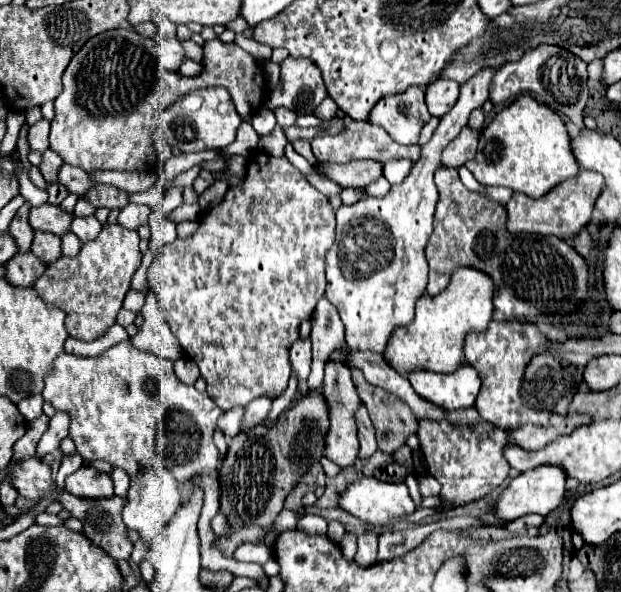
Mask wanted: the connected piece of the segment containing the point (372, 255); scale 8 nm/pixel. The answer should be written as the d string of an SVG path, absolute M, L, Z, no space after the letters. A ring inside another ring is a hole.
M487 66L481 68L475 76L471 76L465 84L461 84L461 94L457 104L451 112L441 116L441 122L433 134L433 138L423 146L421 156L417 162L413 162L413 168L409 176L401 182L391 186L389 194L383 198L361 198L359 202L351 206L341 206L337 210L337 238L333 248L327 254L327 290L325 296L329 296L329 302L337 306L339 316L345 324L345 342L351 350L371 350L371 352L385 352L389 336L395 326L409 324L415 316L415 302L419 296L425 294L427 288L427 258L425 258L425 246L429 240L429 234L433 230L433 212L437 204L437 188L433 184L433 174L437 170L437 164L441 162L443 148L461 132L461 128L467 124L469 112L477 106L483 106L483 102L489 98L489 86L495 76L495 72L501 66Z

